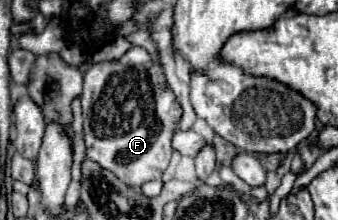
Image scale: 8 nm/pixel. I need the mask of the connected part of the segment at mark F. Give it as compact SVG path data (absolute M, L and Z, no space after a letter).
M133 46L119 60L93 64L83 76L81 104L85 116L83 130L89 160L97 162L101 168L107 168L133 188L141 188L149 180L161 180L171 160L171 138L181 120L181 106L177 104L177 98L167 84L163 68L145 48Z

